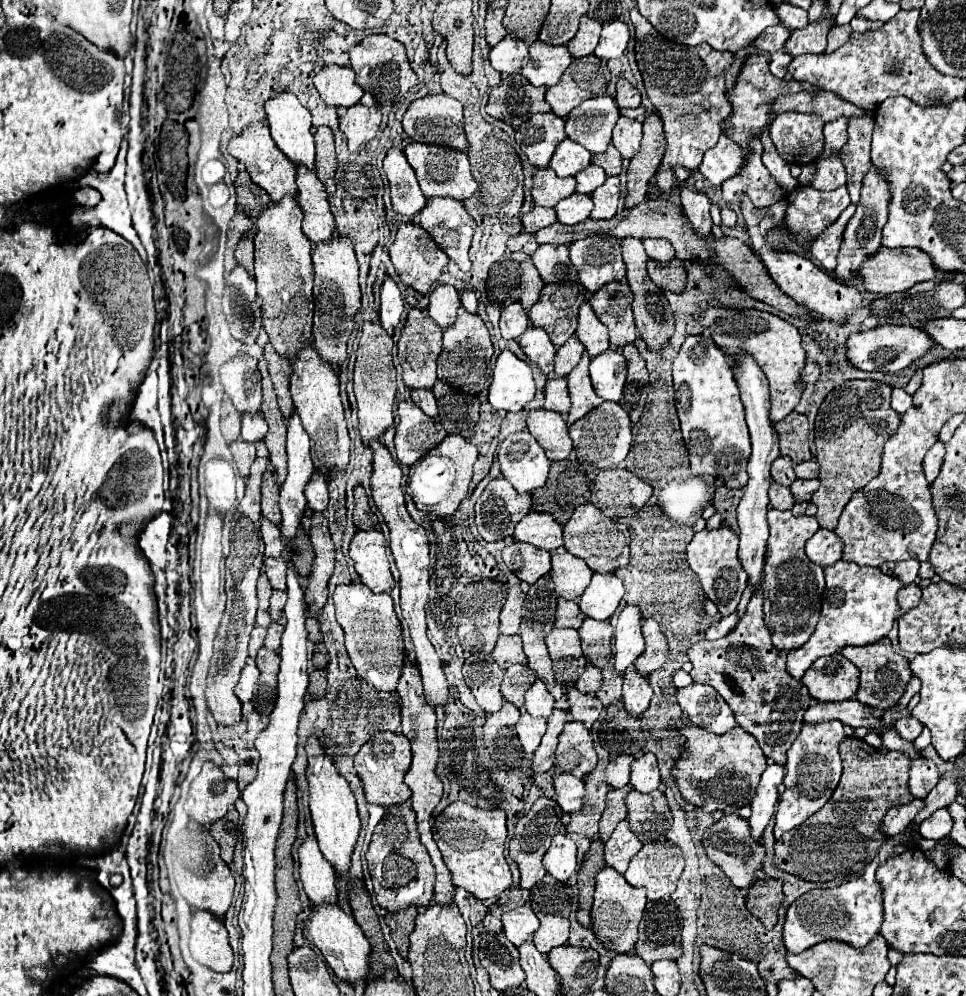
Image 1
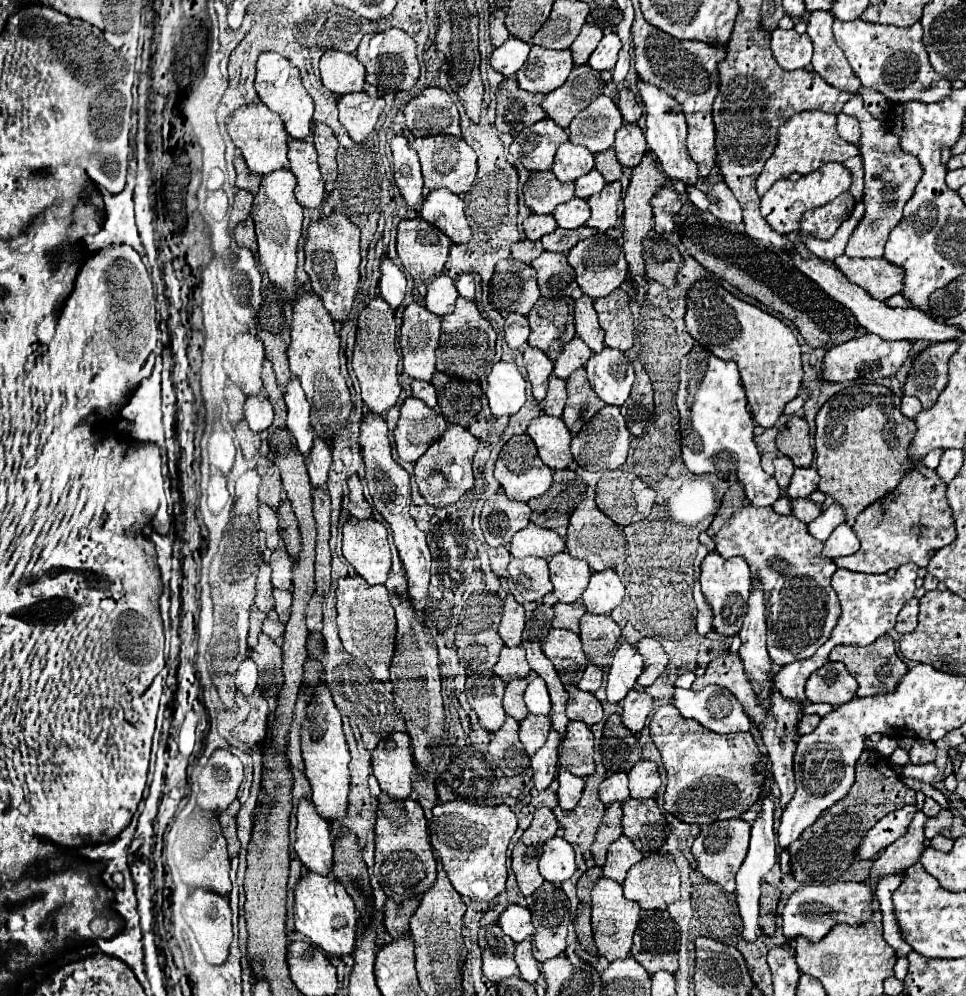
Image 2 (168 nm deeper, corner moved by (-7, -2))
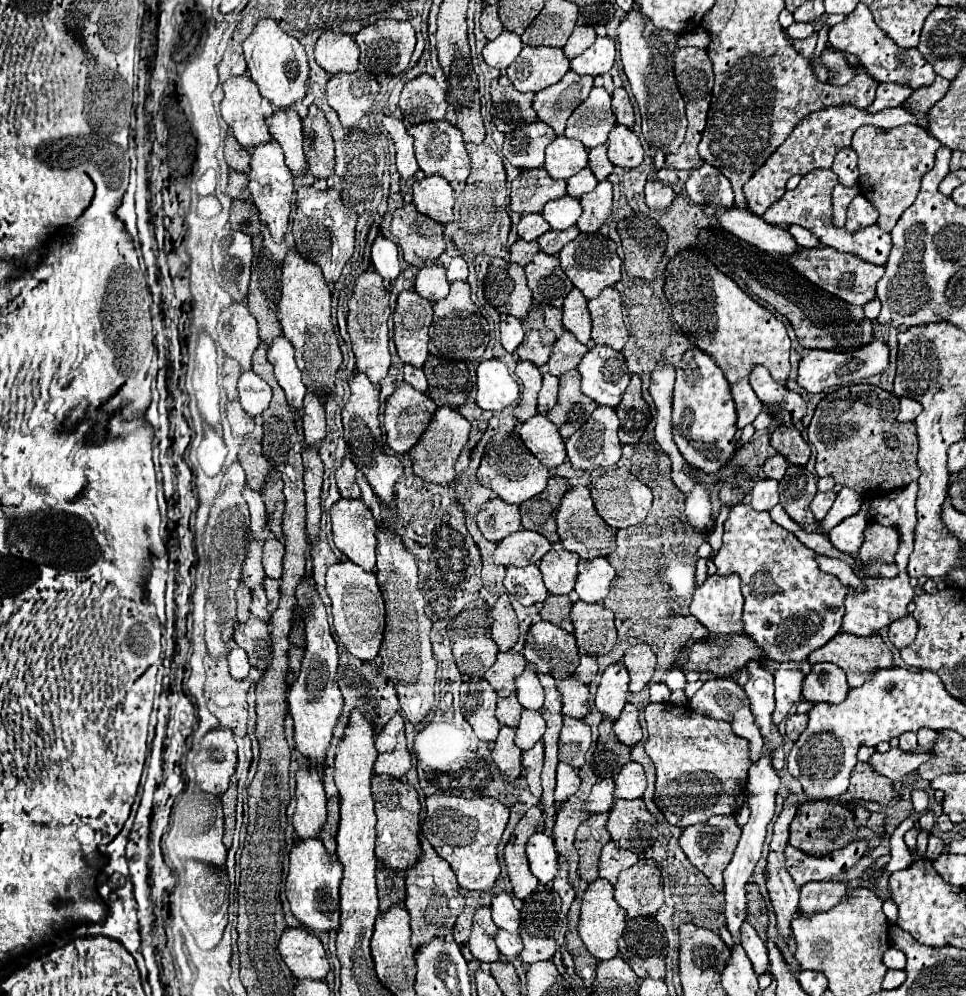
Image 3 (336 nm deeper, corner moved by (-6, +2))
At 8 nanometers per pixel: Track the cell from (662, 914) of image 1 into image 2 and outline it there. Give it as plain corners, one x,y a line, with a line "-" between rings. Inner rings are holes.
668,911
642,913
640,925
634,935
632,957
650,973
678,969
678,947
680,933

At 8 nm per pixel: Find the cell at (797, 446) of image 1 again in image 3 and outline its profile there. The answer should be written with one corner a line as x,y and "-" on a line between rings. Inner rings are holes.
777,427
771,435
771,445
791,463
791,465
805,465
809,461
809,445
803,441
797,429

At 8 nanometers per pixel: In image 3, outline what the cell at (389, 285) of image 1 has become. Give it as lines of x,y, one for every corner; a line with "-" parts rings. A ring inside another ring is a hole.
377,235
377,239
373,241
371,261
373,261
373,267
379,271
379,275
383,277
385,285
389,285
401,273
397,245
383,235

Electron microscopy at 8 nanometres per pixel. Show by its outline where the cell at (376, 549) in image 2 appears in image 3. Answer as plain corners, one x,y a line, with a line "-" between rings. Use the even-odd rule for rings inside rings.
339,499
329,509
335,547
365,571
375,567
377,523
361,499

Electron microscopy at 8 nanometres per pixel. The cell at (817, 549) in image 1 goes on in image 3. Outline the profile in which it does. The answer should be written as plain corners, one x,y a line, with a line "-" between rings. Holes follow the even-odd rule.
863,503
861,511
857,515
847,517
845,521
841,521
837,527
833,527
829,531
829,539
839,551
857,555
857,549
863,543
863,531
867,525
867,509
869,509
869,505

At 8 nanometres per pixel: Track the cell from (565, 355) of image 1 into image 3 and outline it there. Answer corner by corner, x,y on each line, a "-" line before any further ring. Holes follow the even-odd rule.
563,331
563,335
555,341
553,345
553,351
551,351
551,357
547,361
547,371
555,377
571,371
571,369
577,369
579,361
583,359
583,355
587,353
589,349
579,343
573,333
569,331

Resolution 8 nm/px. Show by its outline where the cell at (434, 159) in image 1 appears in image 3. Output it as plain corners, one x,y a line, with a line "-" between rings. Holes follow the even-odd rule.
423,121
423,123
411,125
407,131
415,139
415,157
425,175
437,173
437,175
445,177
449,183
463,181
469,175
467,149
465,149
461,131
455,125
451,125
449,121

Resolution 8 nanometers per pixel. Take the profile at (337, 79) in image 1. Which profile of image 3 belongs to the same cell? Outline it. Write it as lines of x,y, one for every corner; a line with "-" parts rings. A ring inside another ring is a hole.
337,31
321,33
315,45
315,61
329,75
335,75
339,71
355,71
359,63
359,49
353,35

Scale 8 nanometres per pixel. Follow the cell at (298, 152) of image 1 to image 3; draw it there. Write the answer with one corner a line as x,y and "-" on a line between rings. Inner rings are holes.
263,17
251,35
243,41
243,55
249,65
249,77
257,83
263,97
267,97
275,107
291,107
305,97
305,83
309,77
309,63
303,45
287,35
273,17

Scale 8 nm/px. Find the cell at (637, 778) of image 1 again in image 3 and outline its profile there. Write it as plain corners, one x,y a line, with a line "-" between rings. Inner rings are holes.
627,763
621,767
615,779
615,799
639,799
645,791
645,773
639,763

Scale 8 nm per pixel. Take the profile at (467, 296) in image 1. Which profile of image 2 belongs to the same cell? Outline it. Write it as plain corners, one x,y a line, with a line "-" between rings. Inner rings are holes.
462,275
458,281
456,281
456,289
460,293
460,297
468,297
468,299
474,299
476,297
476,289
474,289
474,279
472,275

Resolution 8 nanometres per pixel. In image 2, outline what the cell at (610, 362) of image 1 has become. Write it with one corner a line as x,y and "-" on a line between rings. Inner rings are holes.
604,347
600,353
588,359
586,371
592,389
604,403
620,407
628,399
634,369
622,351

